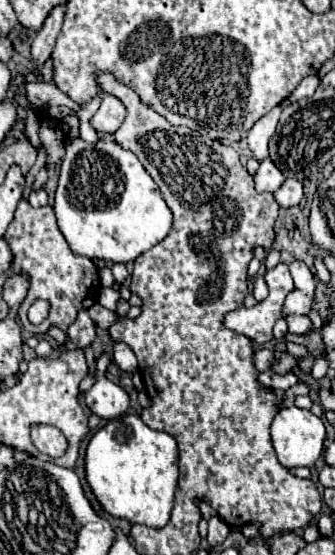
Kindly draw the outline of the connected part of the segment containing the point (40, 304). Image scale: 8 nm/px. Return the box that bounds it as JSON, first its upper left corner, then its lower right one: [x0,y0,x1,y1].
[28,299,50,323]

